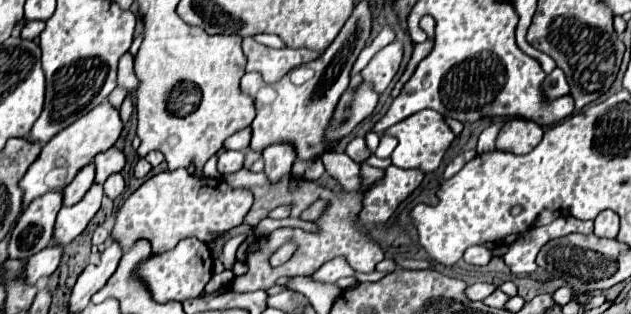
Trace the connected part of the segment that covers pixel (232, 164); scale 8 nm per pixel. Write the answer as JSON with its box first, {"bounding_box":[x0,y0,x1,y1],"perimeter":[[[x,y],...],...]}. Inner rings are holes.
{"bounding_box":[218,152,244,174],"perimeter":[[[220,152],[218,156],[218,172],[220,174],[232,174],[238,172],[244,164],[244,152]]]}

